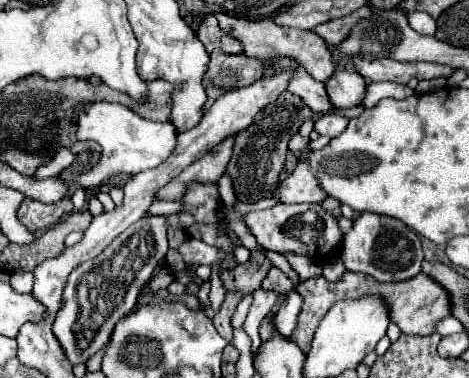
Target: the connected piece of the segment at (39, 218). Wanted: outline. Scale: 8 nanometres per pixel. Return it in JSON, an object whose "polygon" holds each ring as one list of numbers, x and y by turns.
{"polygon":[[25,198,18,206,18,220,30,232,38,232,38,230,48,230,56,226,66,212,72,212,72,206,68,200,60,200,54,204,42,204,42,202,34,202,30,198]]}

